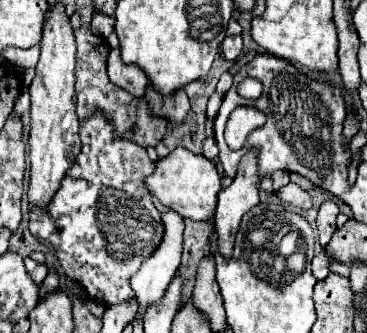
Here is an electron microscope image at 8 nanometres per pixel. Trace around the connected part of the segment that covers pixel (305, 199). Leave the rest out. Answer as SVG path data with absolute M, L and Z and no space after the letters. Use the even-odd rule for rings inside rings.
M286 184L284 188L280 188L278 192L274 192L274 196L290 206L294 206L296 210L310 210L312 208L312 198L308 192L304 192L300 186L296 184Z

